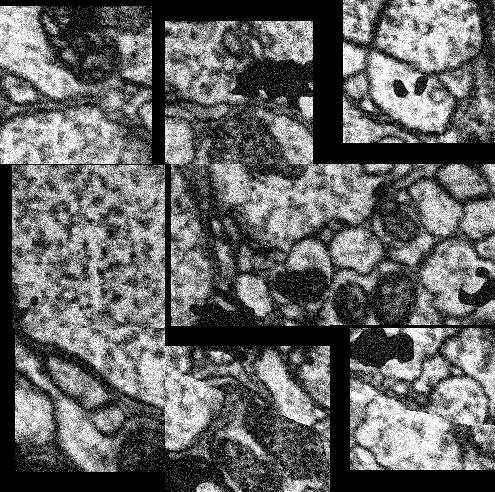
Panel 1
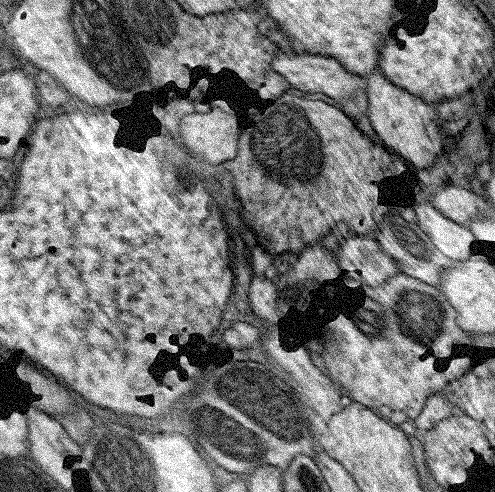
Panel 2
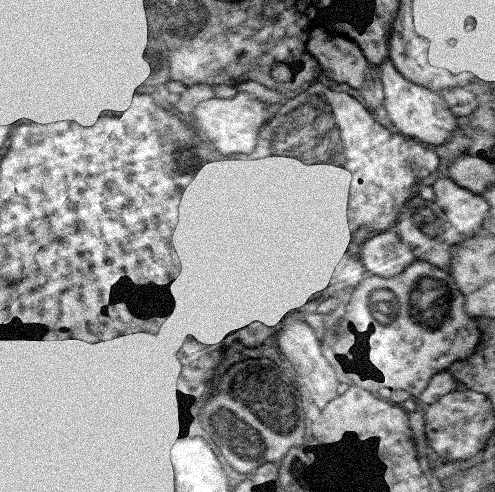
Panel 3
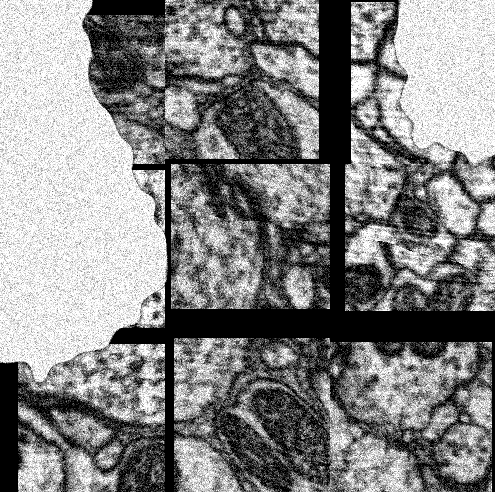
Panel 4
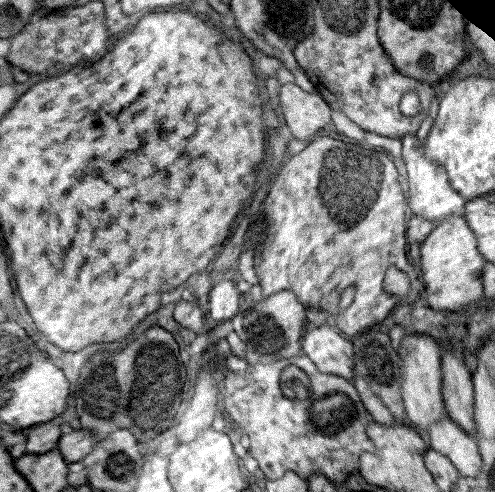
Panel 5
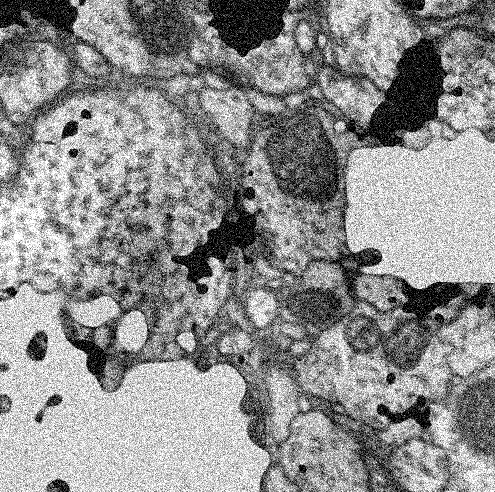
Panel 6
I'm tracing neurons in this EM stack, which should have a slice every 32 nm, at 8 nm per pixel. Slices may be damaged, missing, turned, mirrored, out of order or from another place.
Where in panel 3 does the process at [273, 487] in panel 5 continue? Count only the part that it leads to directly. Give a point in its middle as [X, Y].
[442, 383]

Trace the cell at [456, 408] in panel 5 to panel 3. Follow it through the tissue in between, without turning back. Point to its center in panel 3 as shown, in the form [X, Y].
[469, 172]

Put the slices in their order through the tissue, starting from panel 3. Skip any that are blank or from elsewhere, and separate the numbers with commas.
3, 2, 1, 4, 6, 5

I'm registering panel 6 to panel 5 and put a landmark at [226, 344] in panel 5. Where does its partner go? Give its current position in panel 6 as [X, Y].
[284, 338]

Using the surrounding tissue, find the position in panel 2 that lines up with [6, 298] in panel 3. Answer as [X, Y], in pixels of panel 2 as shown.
[11, 272]

